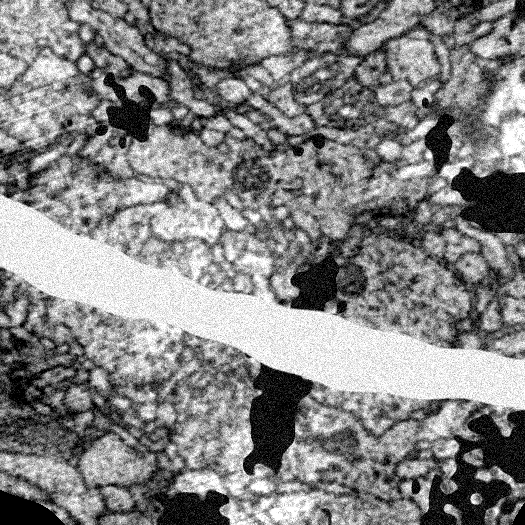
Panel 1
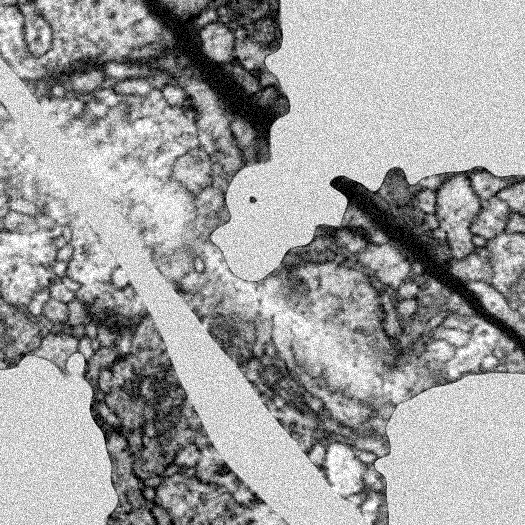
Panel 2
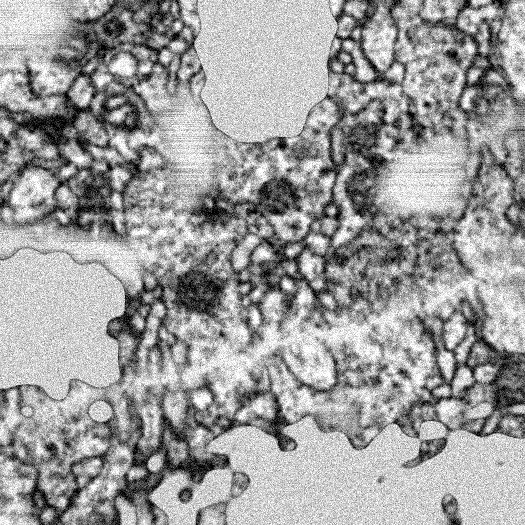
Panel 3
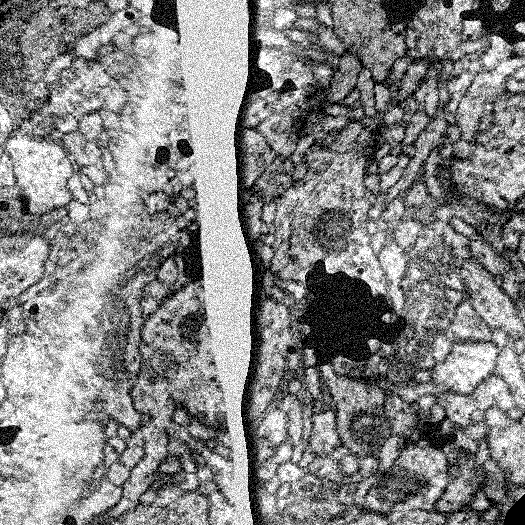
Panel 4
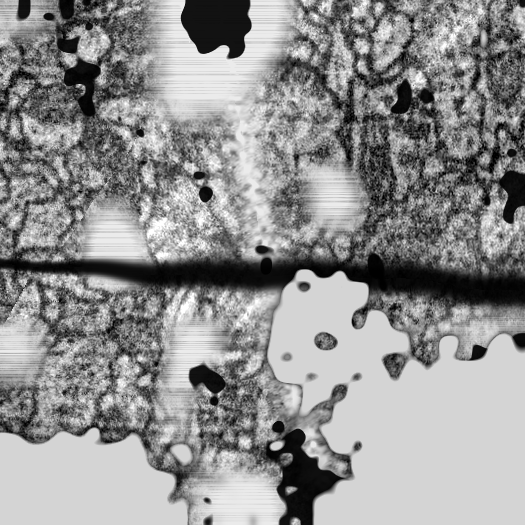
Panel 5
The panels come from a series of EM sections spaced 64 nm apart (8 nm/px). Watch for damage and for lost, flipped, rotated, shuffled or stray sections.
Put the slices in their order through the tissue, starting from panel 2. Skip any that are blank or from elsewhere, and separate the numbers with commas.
2, 5, 4, 3, 1

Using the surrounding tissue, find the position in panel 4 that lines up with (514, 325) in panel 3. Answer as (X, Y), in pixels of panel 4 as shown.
(35, 165)

